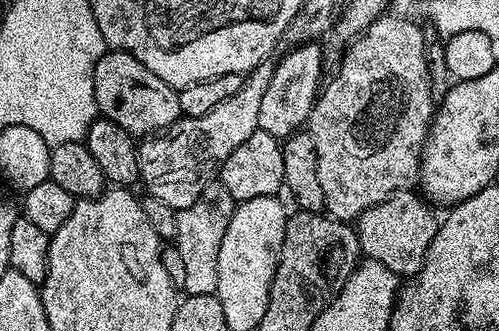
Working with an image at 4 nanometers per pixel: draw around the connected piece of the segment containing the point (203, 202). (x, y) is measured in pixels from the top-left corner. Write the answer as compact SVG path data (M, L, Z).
M218 182L207 184L195 202L187 209L174 213L175 240L181 250L181 259L185 265L185 286L183 292L187 296L197 294L215 295L217 290L217 253L221 250L221 238L225 238L225 230L229 226L229 218L233 218L233 210L237 201Z

